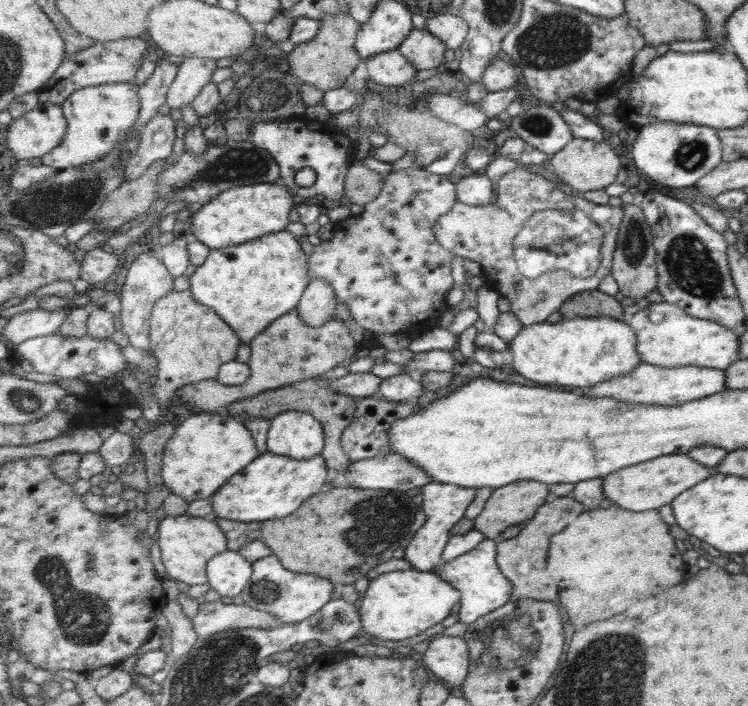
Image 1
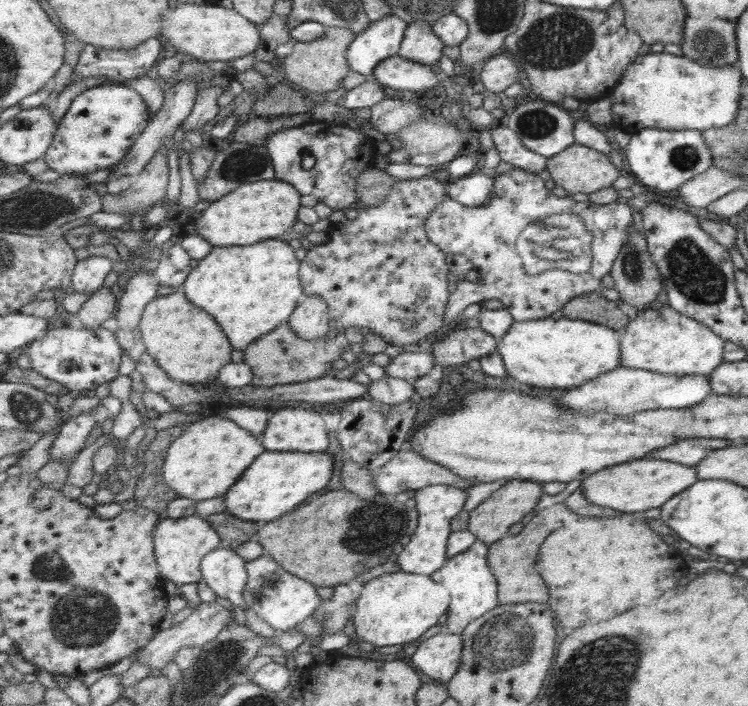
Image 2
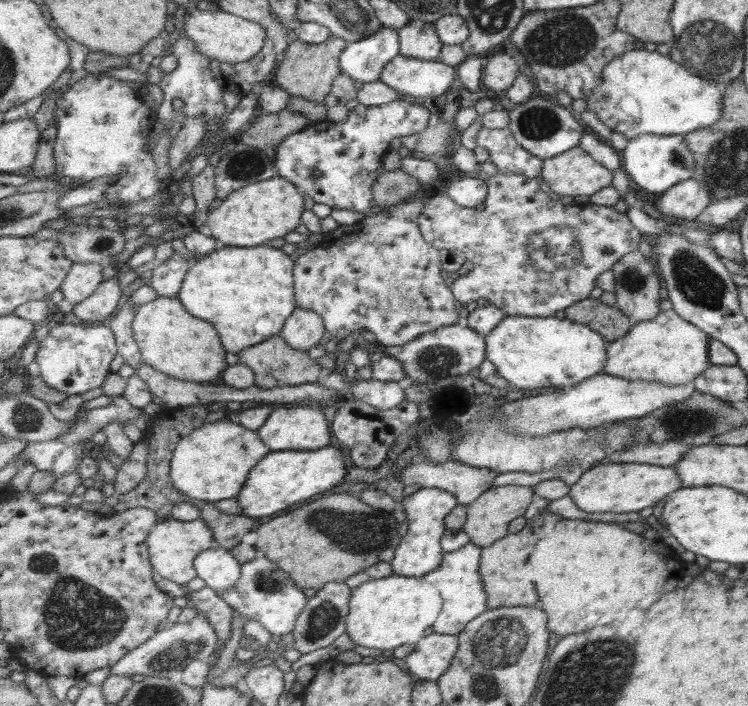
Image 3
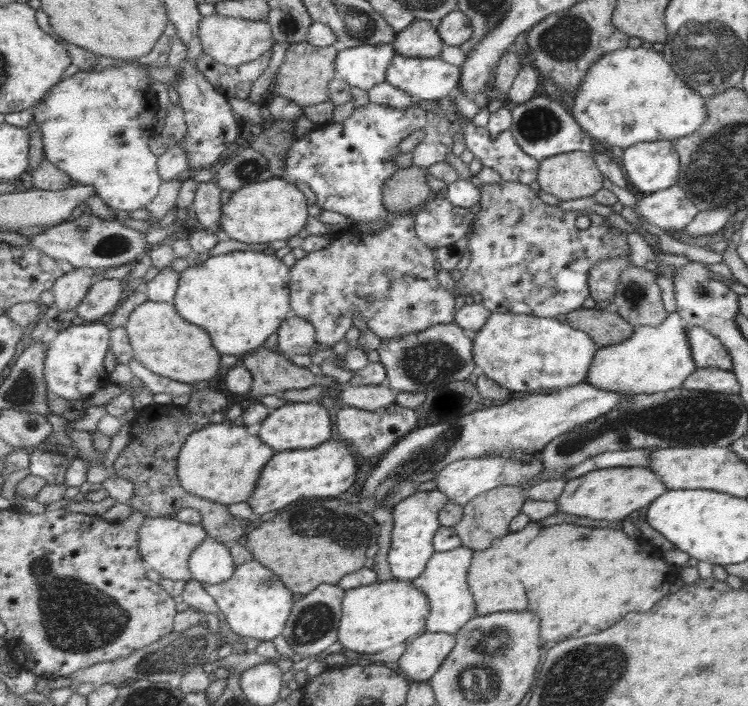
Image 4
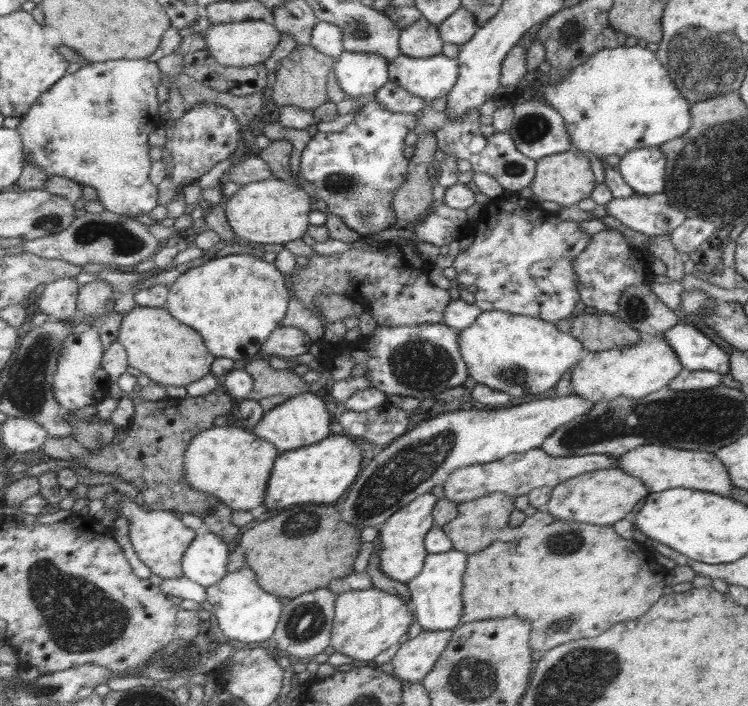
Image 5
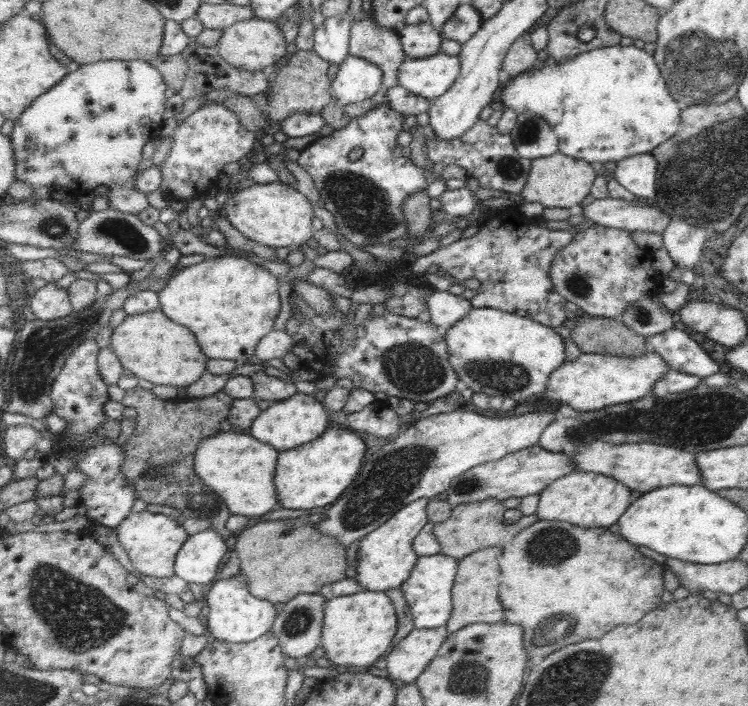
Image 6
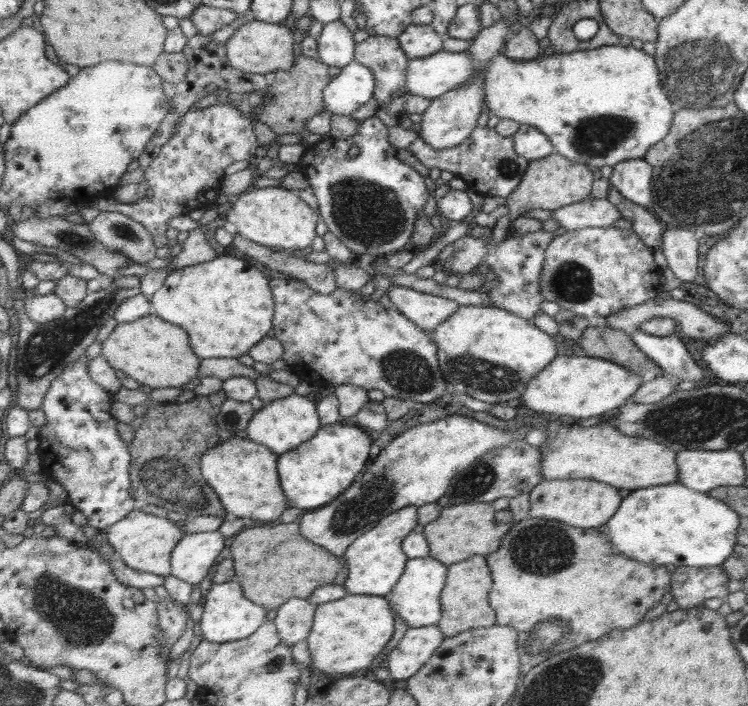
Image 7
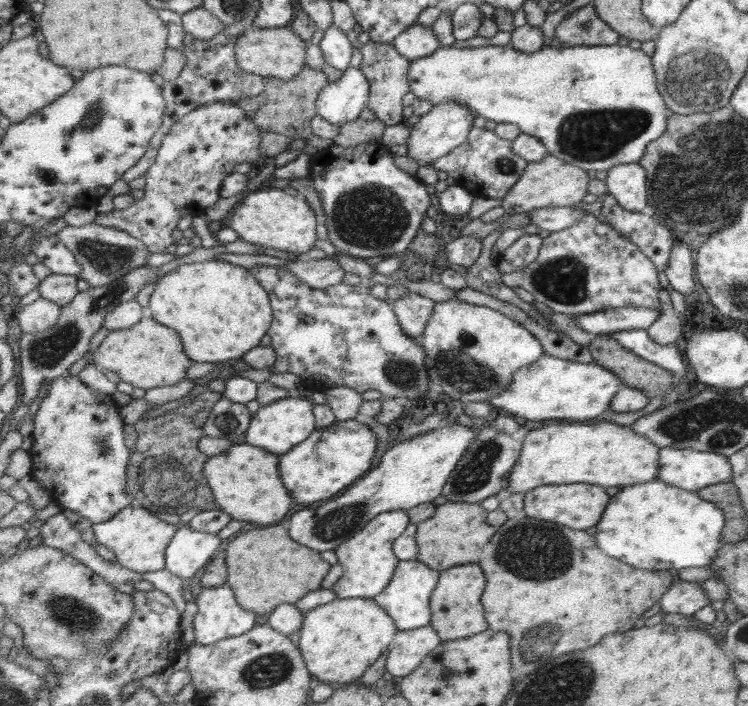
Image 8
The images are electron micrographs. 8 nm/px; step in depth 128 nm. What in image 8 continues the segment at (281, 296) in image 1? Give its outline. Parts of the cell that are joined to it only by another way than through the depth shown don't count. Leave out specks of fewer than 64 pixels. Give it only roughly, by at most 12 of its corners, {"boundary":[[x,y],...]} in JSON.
{"boundary":[[220,259],[160,278],[150,315],[195,362],[242,358],[274,321],[250,269]]}

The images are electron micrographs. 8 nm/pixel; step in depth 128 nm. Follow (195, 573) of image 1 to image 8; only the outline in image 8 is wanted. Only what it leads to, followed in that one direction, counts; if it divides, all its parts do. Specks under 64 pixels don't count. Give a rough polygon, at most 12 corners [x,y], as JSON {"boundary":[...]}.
{"boundary":[[135,504],[92,525],[135,573],[166,568],[181,524]]}

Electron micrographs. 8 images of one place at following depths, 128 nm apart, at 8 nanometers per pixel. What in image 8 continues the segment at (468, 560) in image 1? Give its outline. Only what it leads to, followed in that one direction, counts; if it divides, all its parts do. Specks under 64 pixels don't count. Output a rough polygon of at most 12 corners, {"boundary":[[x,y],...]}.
{"boundary":[[403,560],[374,600],[401,631],[432,624],[441,573]]}

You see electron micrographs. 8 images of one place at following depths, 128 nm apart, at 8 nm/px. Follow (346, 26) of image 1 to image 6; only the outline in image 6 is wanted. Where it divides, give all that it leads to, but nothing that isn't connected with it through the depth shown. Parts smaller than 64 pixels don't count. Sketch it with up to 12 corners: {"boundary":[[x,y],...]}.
{"boundary":[[314,50],[287,57],[260,110],[282,124],[334,102]]}

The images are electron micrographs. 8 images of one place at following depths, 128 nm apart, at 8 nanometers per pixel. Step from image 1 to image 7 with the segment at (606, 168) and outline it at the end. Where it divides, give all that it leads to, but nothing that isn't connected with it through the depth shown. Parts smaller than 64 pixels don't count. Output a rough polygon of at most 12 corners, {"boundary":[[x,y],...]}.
{"boundary":[[553,152],[528,162],[505,198],[520,210],[557,210],[585,201],[593,174]]}

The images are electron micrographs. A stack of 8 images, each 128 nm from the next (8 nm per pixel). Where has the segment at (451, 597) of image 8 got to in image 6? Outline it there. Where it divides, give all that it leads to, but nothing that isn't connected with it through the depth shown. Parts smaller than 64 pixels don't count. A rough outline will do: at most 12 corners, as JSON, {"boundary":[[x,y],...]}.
{"boundary":[[503,549],[459,560],[450,634],[504,622]]}

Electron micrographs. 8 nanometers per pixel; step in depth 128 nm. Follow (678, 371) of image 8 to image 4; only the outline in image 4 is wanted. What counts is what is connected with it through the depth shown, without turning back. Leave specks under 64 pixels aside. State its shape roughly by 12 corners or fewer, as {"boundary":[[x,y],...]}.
{"boundary":[[686,325],[696,368],[731,370],[724,346],[704,328]]}

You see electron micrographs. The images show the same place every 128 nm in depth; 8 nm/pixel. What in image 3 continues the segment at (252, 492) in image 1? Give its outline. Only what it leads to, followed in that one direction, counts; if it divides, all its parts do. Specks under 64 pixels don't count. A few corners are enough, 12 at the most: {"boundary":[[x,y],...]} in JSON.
{"boundary":[[334,444],[271,451],[237,498],[254,519],[348,478]]}

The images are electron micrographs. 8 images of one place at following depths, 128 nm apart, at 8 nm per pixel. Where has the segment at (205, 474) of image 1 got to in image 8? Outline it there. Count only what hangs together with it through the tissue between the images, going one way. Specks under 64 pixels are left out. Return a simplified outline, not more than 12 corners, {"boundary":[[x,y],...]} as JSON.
{"boundary":[[247,442],[205,464],[219,508],[266,527],[293,498],[279,456]]}

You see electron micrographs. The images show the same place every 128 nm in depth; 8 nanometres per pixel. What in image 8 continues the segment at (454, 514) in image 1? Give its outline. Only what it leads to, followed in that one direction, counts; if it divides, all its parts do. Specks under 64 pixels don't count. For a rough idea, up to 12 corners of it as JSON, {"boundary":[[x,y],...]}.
{"boundary":[[384,512],[329,554],[344,568],[339,599],[374,599],[401,562],[411,523]]}

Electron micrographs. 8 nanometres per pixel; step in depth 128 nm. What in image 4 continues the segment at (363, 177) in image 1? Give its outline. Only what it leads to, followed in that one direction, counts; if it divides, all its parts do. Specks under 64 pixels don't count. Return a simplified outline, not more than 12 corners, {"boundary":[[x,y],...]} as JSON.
{"boundary":[[427,169],[397,170],[384,186],[392,215],[415,214],[432,196]]}

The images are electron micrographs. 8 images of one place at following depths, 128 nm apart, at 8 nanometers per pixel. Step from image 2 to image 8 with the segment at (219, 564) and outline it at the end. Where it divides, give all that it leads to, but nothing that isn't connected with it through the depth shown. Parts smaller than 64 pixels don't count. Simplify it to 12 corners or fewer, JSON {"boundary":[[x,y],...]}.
{"boundary":[[181,525],[166,568],[185,581],[216,557],[223,539]]}

